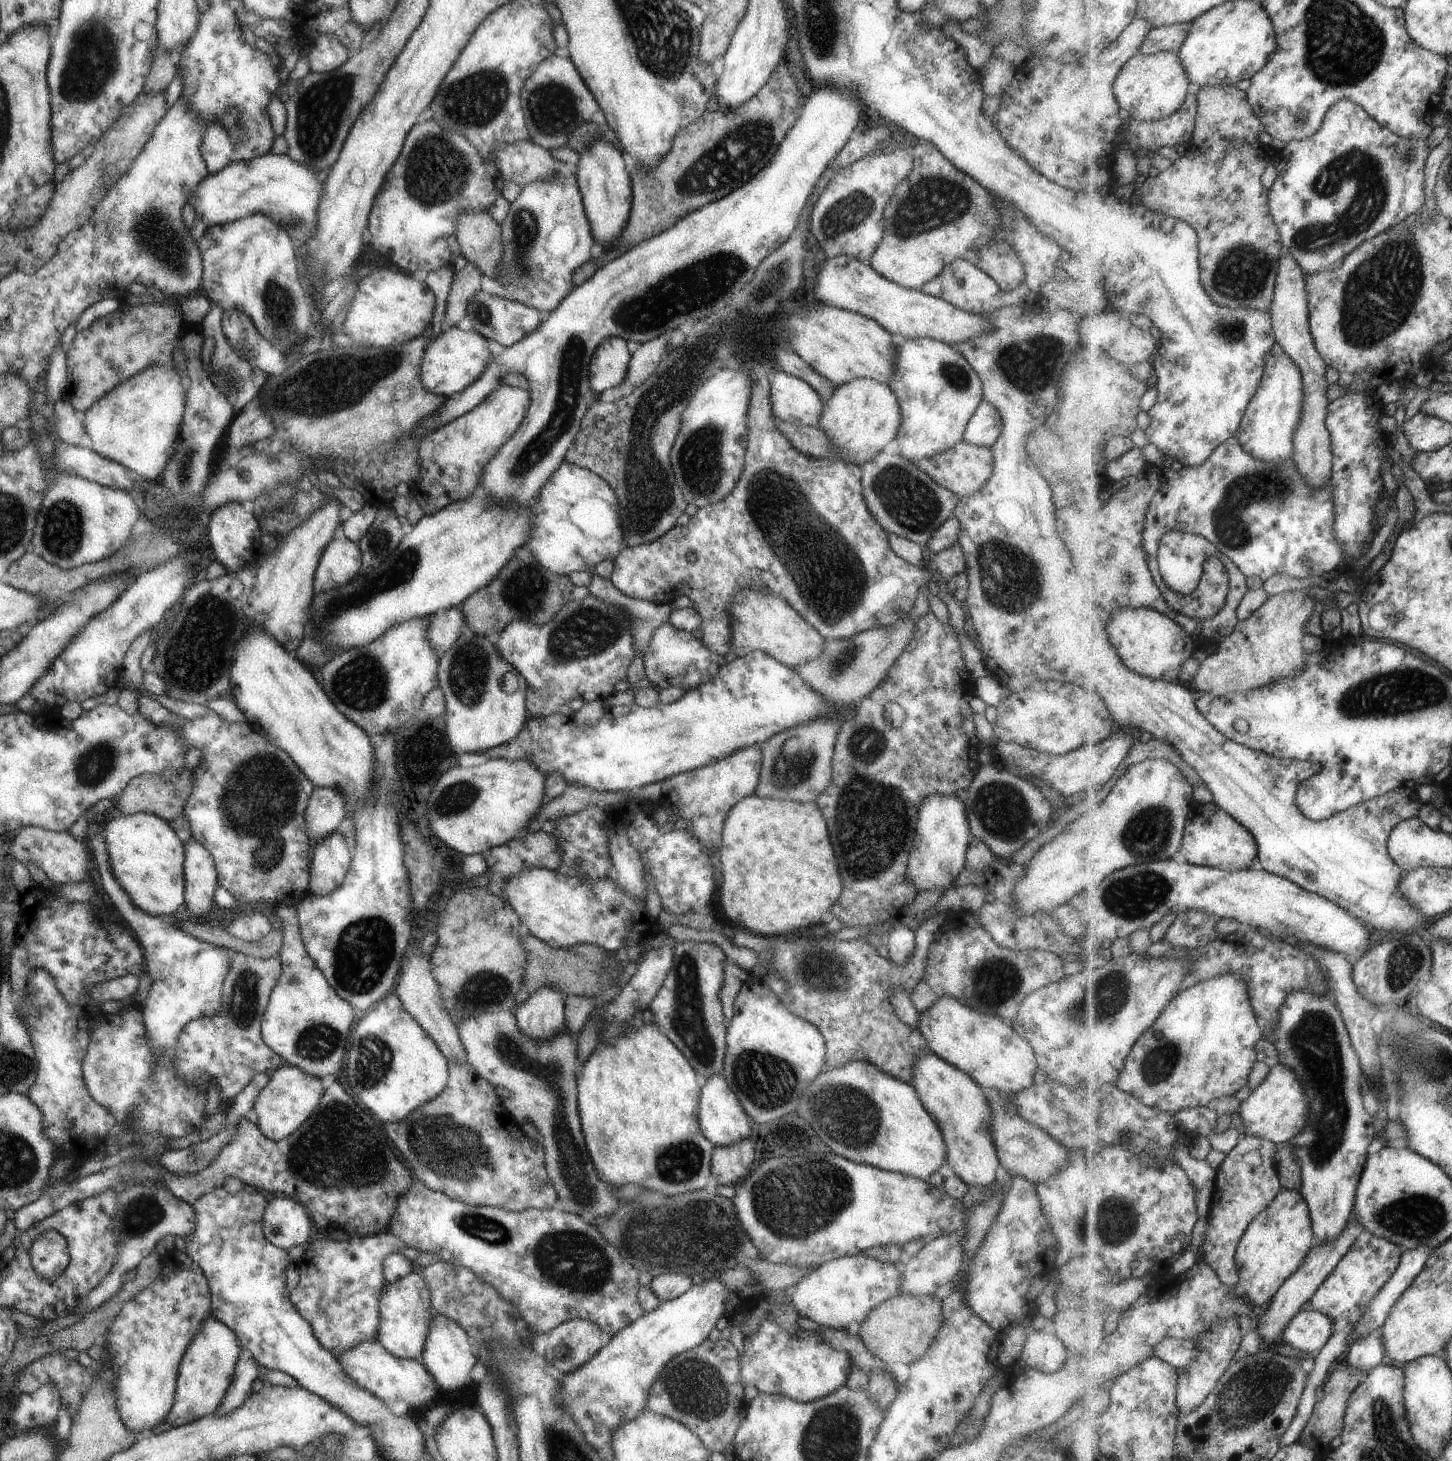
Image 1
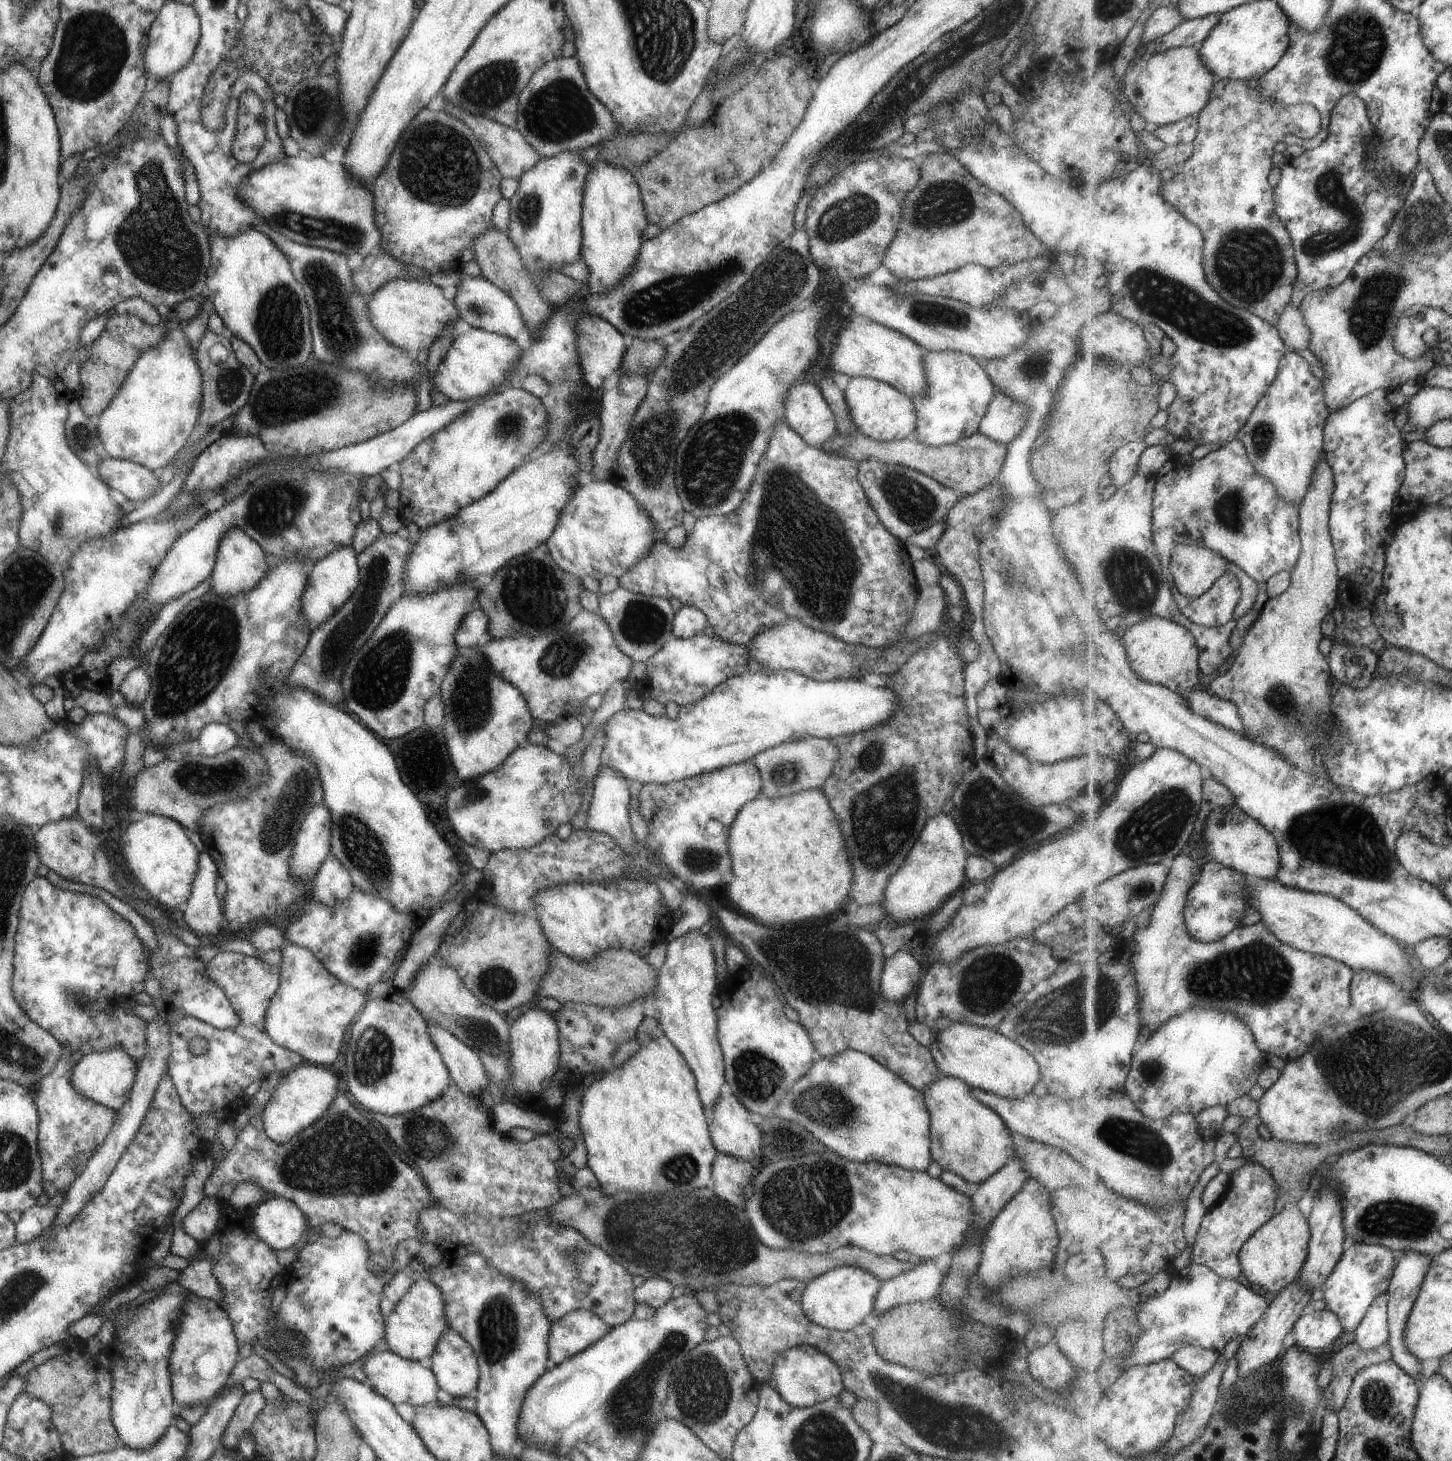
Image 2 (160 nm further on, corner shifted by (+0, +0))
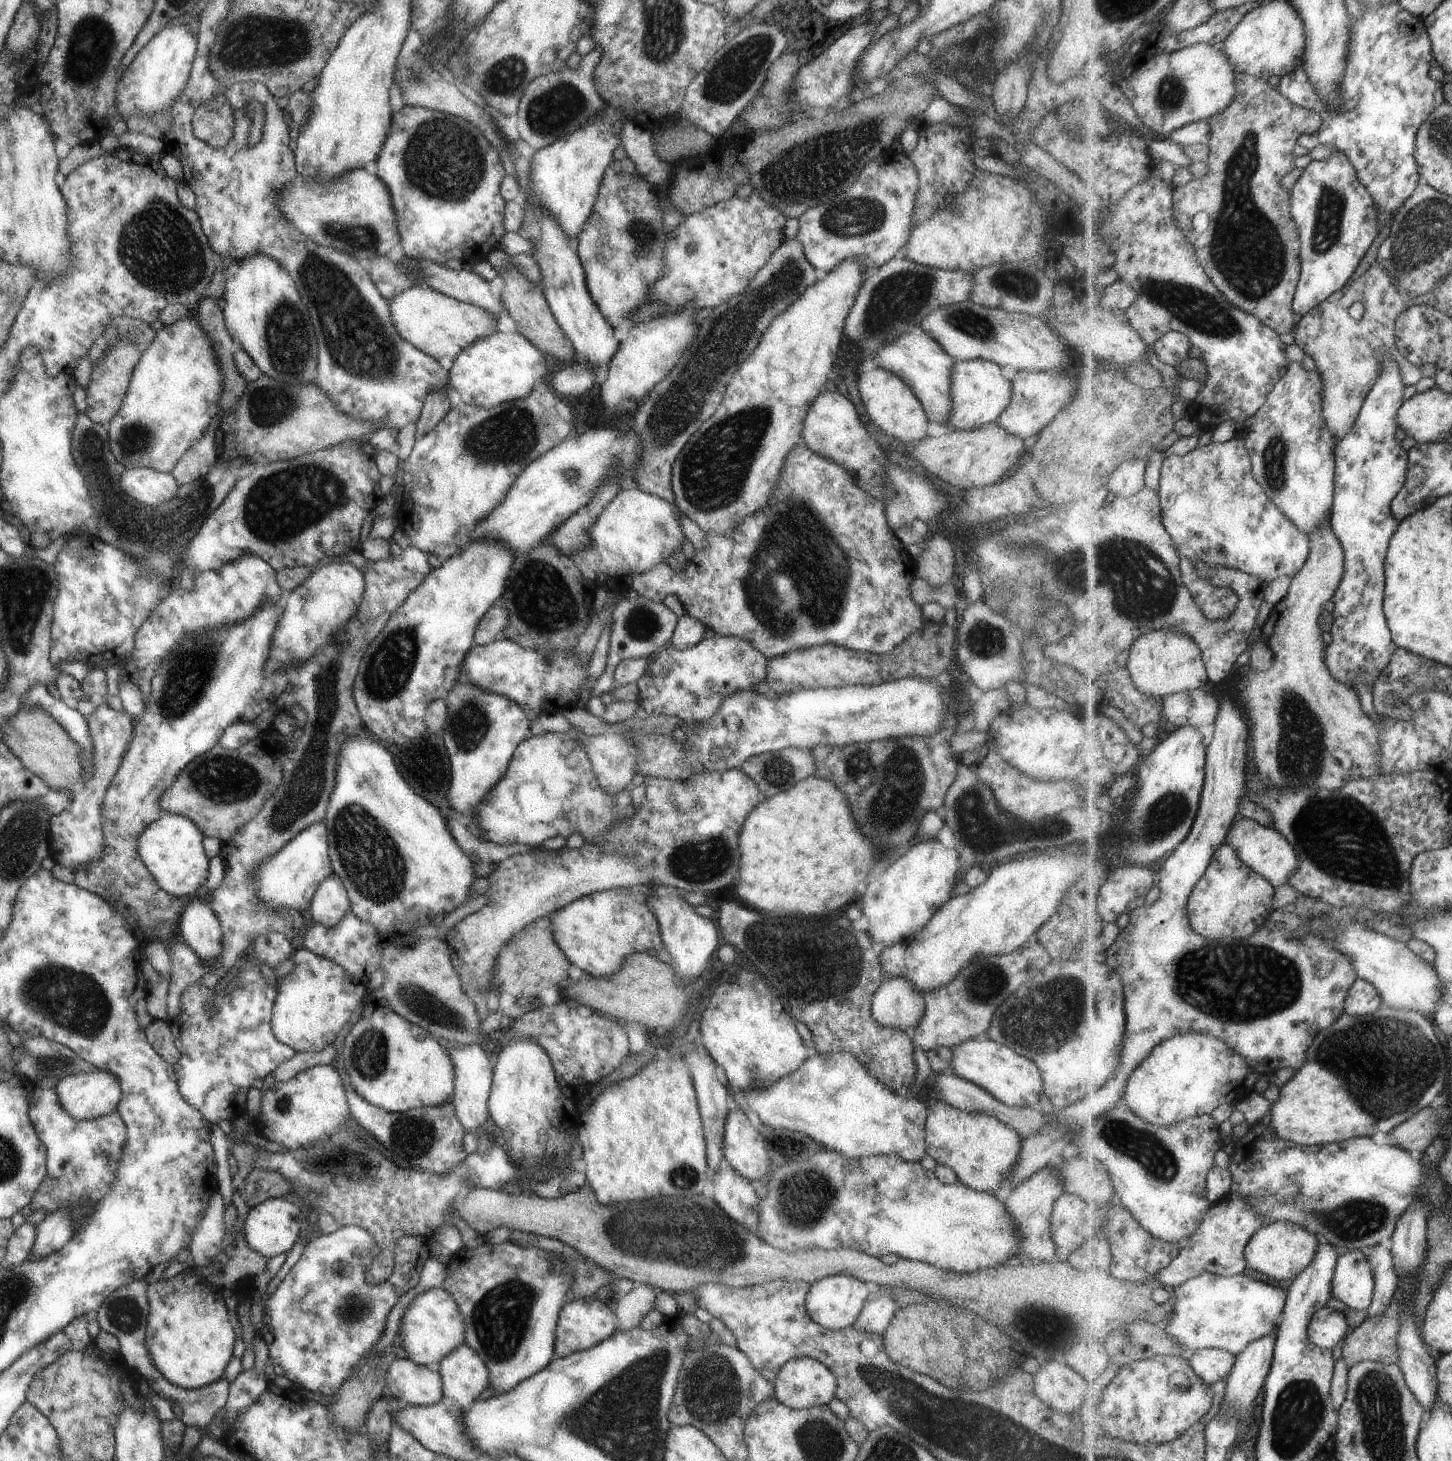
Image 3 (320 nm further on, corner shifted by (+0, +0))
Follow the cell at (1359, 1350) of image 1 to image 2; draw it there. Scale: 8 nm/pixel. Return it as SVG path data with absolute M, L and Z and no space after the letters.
M1388 1291L1379 1295L1370 1306L1369 1312L1354 1332L1354 1340L1365 1350L1381 1347L1390 1339L1390 1320L1388 1317Z

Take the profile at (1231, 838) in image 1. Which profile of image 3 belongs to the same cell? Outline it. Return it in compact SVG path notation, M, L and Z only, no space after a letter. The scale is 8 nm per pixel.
M1241 813L1236 816L1225 843L1236 848L1241 860L1255 869L1255 872L1267 877L1275 887L1289 883L1290 878L1298 871L1300 858L1294 844L1277 829L1267 828L1257 821L1245 818Z

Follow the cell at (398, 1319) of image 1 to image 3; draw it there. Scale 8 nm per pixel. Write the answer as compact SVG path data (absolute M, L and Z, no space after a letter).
M441 1287L421 1291L406 1306L398 1333L400 1346L407 1352L407 1359L427 1366L439 1362L448 1352L464 1343L464 1322L454 1298Z

